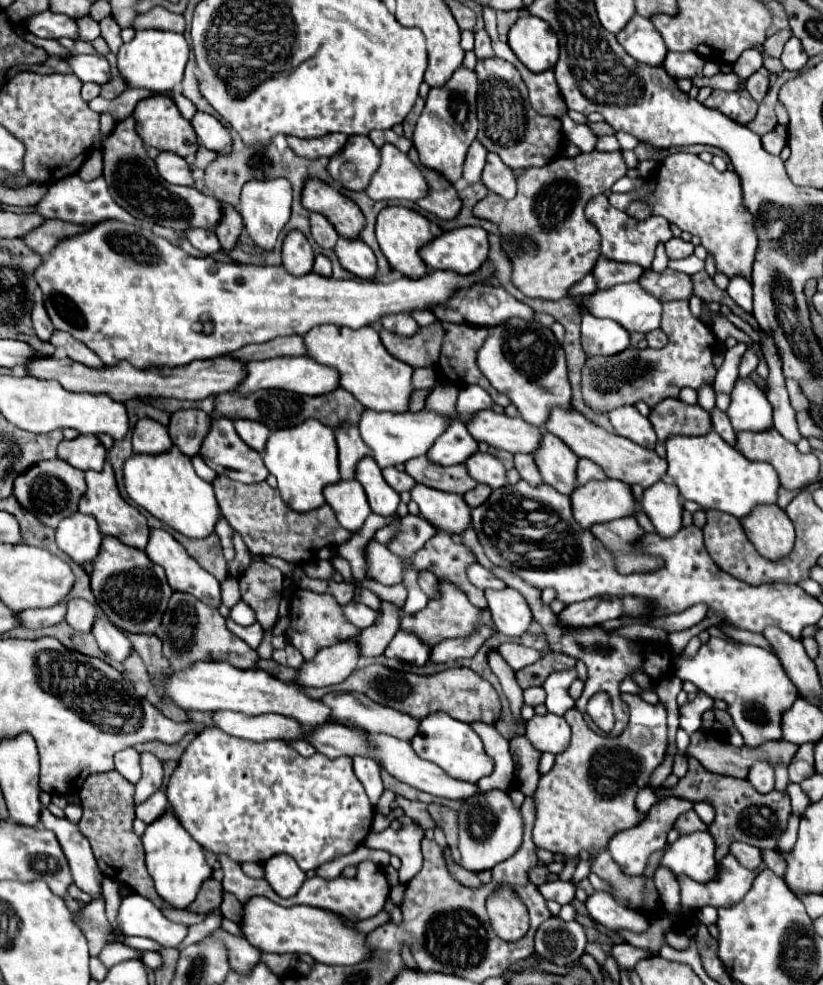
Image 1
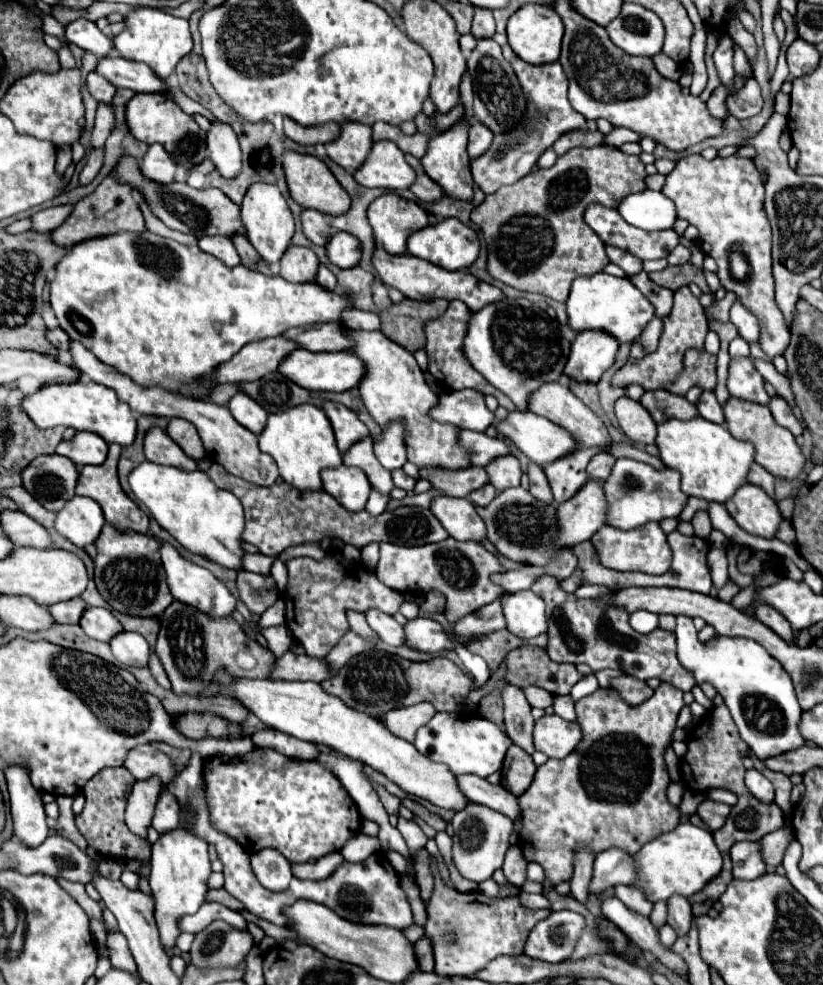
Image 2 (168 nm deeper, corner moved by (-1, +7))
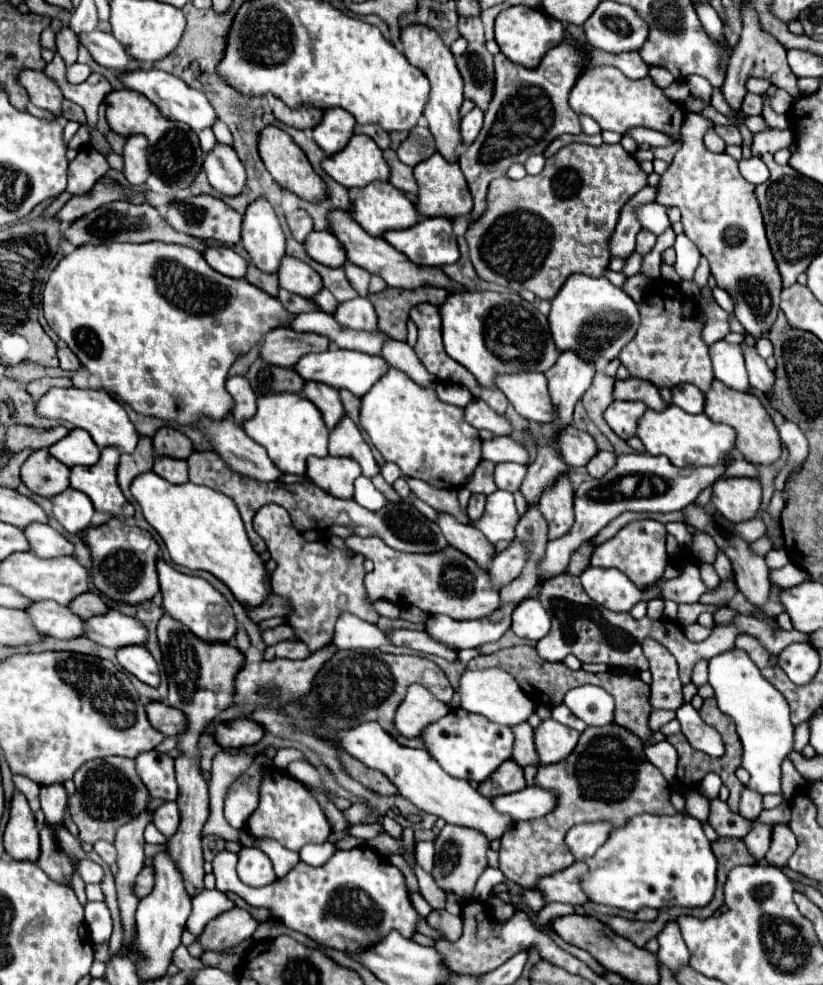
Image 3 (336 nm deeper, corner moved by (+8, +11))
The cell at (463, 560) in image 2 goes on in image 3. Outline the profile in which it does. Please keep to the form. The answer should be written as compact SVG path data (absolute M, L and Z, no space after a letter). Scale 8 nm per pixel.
M356 535L346 537L346 545L374 563L374 571L370 571L364 579L372 601L388 599L398 607L416 605L426 613L448 615L456 621L482 619L498 607L498 591L492 587L490 573L452 545L434 553L402 553L388 547L378 537L364 539Z

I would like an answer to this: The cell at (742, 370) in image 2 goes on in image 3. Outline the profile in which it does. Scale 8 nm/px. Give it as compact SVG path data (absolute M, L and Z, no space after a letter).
M716 341L710 345L710 357L714 363L714 377L726 387L736 391L750 391L750 381L746 375L742 349L726 341Z

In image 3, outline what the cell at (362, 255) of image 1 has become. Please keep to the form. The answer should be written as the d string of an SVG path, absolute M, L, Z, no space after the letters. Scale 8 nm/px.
M312 231L306 239L306 251L308 255L328 267L342 267L348 257L344 251L344 245L338 241L338 237L330 231Z

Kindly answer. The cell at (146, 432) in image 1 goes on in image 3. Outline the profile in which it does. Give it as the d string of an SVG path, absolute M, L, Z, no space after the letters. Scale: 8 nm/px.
M168 455L154 457L154 471L168 479L170 483L186 483L188 481L188 463L184 459L174 459Z

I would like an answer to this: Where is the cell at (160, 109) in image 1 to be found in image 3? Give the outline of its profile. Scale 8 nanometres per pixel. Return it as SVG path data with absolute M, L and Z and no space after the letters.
M130 89L112 91L104 101L106 101L106 119L114 133L124 137L144 135L148 139L148 163L154 175L162 177L172 187L188 187L194 181L194 177L202 169L204 151L200 149L198 135L190 127L162 117L158 107L138 91Z

